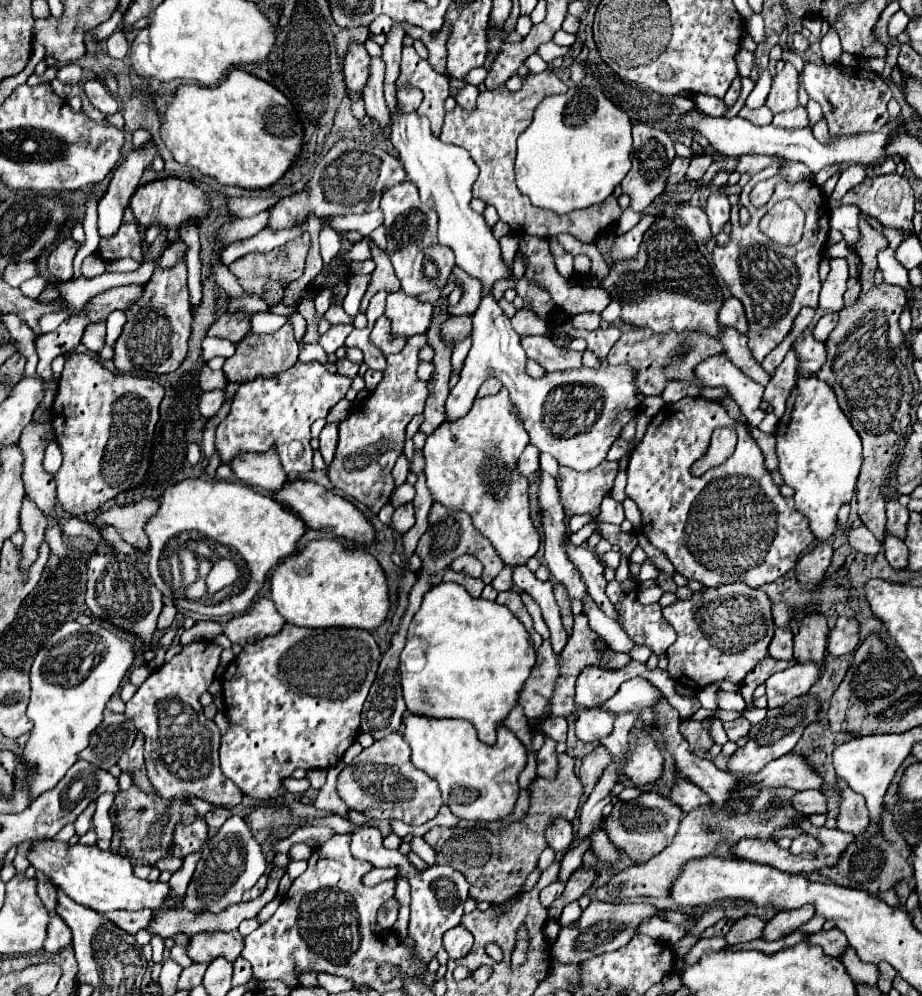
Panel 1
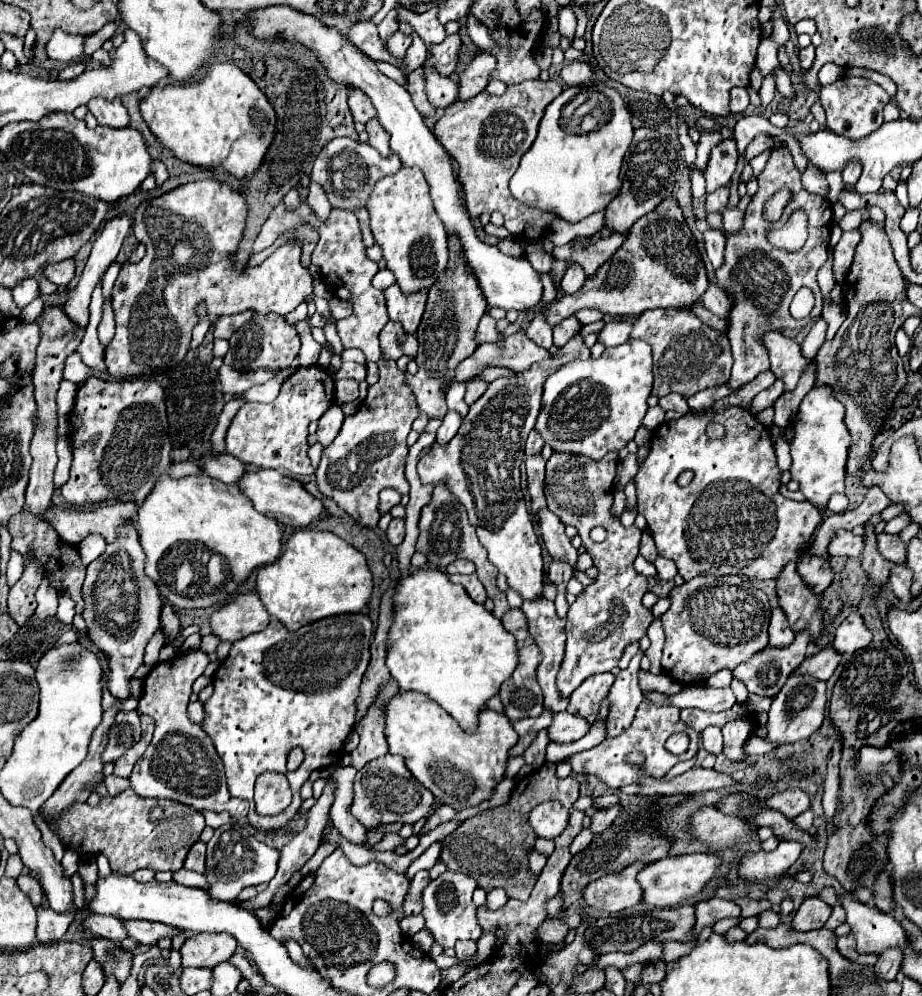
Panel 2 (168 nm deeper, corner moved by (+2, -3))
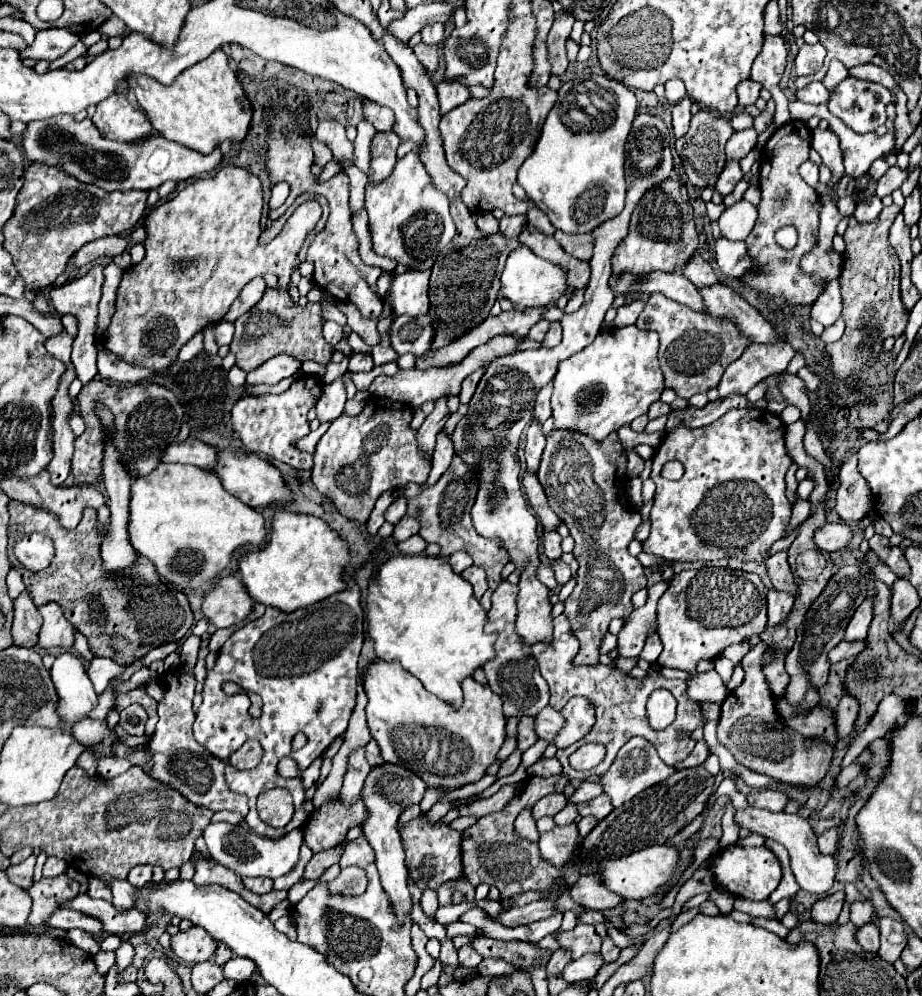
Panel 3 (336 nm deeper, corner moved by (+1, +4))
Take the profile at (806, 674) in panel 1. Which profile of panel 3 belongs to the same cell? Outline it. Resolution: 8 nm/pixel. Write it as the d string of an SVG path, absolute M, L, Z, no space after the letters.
M859 640L859 642L839 642L831 652L829 652L829 662L835 664L839 660L845 658L855 658L859 652L863 652L867 646L867 640Z

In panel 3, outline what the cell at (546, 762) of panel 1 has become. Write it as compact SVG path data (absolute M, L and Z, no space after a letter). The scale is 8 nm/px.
M521 716L519 726L517 726L517 748L521 752L525 752L535 742L537 742L537 736L535 736L535 730L533 730L533 718Z

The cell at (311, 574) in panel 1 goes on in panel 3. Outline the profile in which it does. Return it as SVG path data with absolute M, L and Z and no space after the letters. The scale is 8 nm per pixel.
M277 510L271 520L269 542L259 550L241 556L239 572L241 582L253 600L265 606L275 606L283 612L293 612L345 590L343 574L347 562L347 544L327 526L327 522L309 514Z

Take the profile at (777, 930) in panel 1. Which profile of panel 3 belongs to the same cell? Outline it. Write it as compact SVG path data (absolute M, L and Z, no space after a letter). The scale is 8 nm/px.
M835 892L819 902L815 902L811 910L811 918L821 924L835 924L841 912L841 902L845 902L845 892Z

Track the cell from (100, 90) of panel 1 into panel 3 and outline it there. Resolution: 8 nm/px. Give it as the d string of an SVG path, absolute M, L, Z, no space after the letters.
M119 92L111 94L103 102L97 104L97 112L91 118L93 124L99 128L99 132L109 140L119 142L139 142L149 138L153 132L153 126L145 118L145 114L137 108L133 108L127 98Z

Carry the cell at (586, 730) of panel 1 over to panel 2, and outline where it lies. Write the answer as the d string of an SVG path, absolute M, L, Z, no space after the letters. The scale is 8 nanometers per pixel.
M560 711L554 715L554 723L548 729L548 735L552 741L558 743L572 743L584 737L590 731L590 723L586 719L580 719L578 715L570 715L568 711Z

